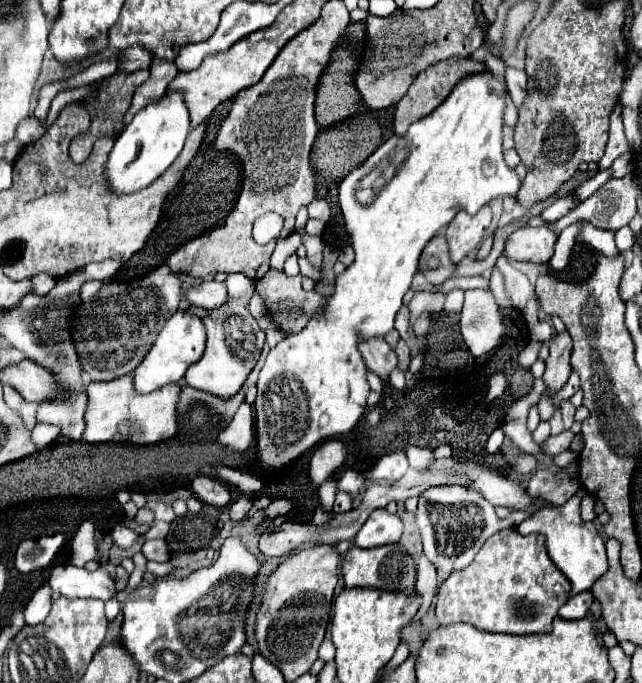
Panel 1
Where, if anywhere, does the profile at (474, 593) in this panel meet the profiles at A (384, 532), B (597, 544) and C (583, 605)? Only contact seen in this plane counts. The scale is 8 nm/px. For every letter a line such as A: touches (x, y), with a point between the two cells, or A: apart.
A: apart
B: touches (548, 556)
C: touches (562, 605)

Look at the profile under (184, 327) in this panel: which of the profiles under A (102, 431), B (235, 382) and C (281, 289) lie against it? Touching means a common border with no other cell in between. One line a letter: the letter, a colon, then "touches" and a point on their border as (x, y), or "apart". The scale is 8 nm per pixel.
A: touches (149, 392)
B: touches (204, 347)
C: apart

